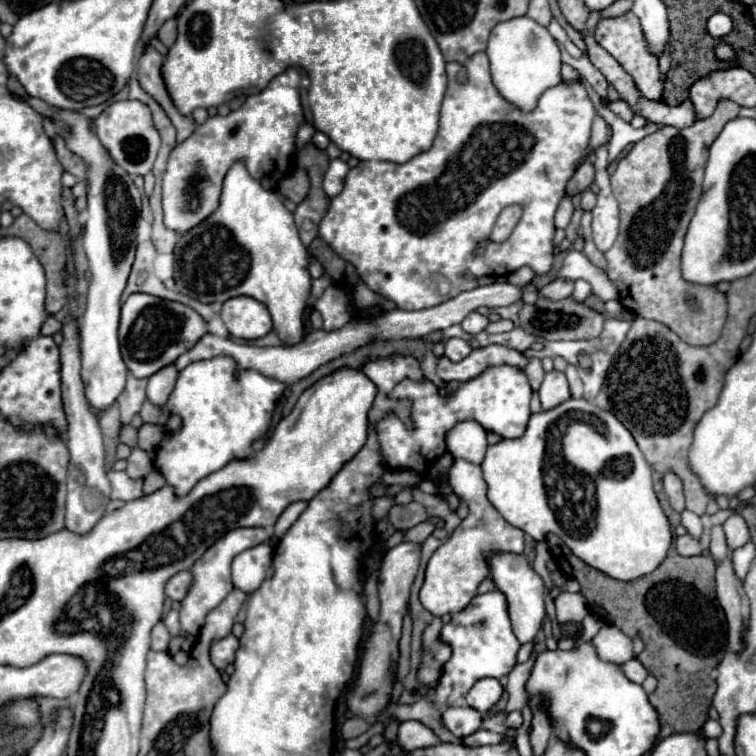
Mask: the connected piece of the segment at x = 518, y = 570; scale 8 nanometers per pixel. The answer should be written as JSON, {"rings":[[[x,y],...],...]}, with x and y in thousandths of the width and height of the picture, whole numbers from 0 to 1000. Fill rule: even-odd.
{"rings":[[[648,731],[646,734],[648,766],[653,769],[656,779],[669,787],[672,813],[677,821],[680,840],[688,851],[701,851],[714,832],[714,821],[720,819],[720,769],[717,763],[698,747],[698,739],[685,731]]]}

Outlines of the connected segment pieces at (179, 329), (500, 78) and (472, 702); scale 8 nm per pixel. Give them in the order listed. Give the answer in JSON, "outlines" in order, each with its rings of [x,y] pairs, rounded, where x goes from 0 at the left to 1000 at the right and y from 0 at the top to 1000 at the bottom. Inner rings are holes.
{"outlines":[[[[193,388],[172,390],[161,403],[159,417],[159,462],[161,475],[177,499],[198,499],[222,480],[230,480],[270,443],[270,422],[251,406],[209,396]]],[[[680,22],[659,30],[646,52],[643,73],[648,78],[648,99],[659,123],[688,147],[706,147],[717,120],[743,110],[743,75],[728,41],[701,22]]],[[[643,896],[643,898],[635,898],[616,919],[616,930],[635,940],[635,943],[643,943],[648,935],[653,935],[659,930],[664,919],[664,906],[659,903],[659,898],[651,898],[651,896]]]]}

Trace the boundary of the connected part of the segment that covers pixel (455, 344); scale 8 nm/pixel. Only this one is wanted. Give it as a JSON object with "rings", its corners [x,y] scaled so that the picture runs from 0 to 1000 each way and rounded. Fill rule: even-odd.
{"rings":[[[593,448],[590,451],[590,472],[595,478],[611,478],[616,470],[622,470],[624,459],[614,448]]]}

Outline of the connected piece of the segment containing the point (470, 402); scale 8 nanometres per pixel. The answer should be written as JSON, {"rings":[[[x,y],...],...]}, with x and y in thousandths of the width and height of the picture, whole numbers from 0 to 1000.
{"rings":[[[664,483],[664,485],[648,485],[638,496],[611,507],[606,517],[595,525],[579,522],[577,509],[569,504],[529,504],[519,525],[537,525],[545,530],[545,557],[548,565],[537,567],[534,560],[516,549],[508,557],[500,560],[500,578],[505,586],[505,602],[511,607],[511,615],[519,620],[548,620],[556,626],[558,634],[587,634],[590,623],[595,620],[601,604],[593,599],[587,575],[593,567],[598,567],[606,557],[627,554],[632,557],[643,570],[653,570],[656,575],[667,581],[683,581],[693,573],[696,560],[701,554],[701,525],[704,515],[696,501],[696,496],[680,485]]]}

